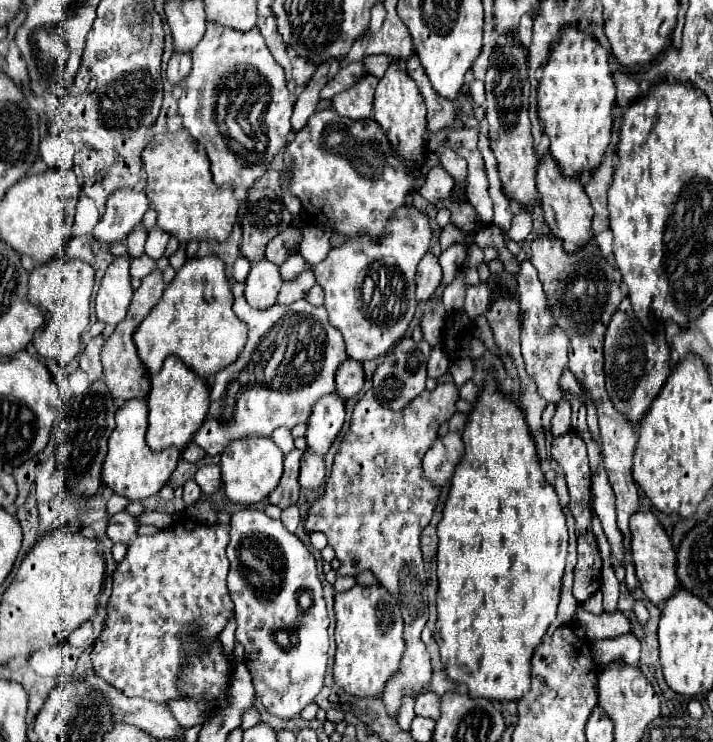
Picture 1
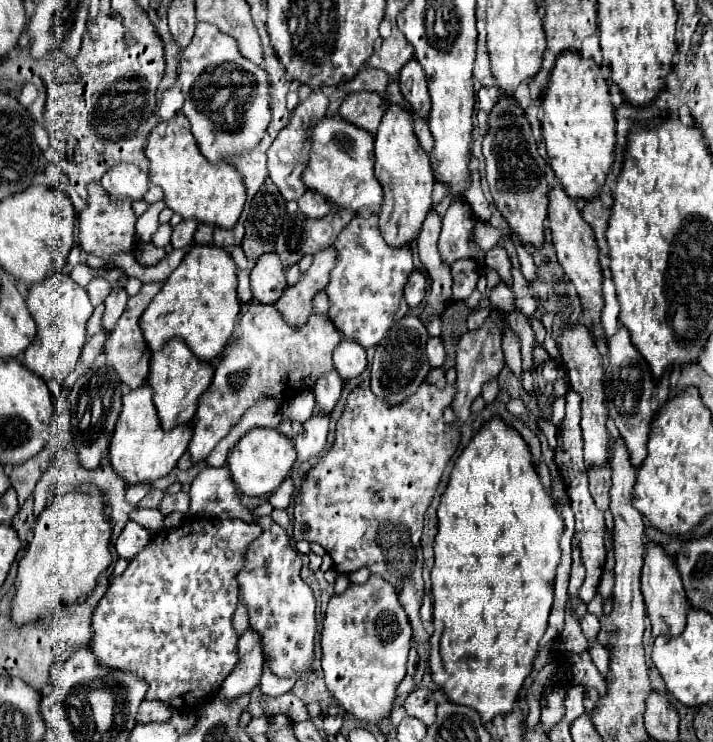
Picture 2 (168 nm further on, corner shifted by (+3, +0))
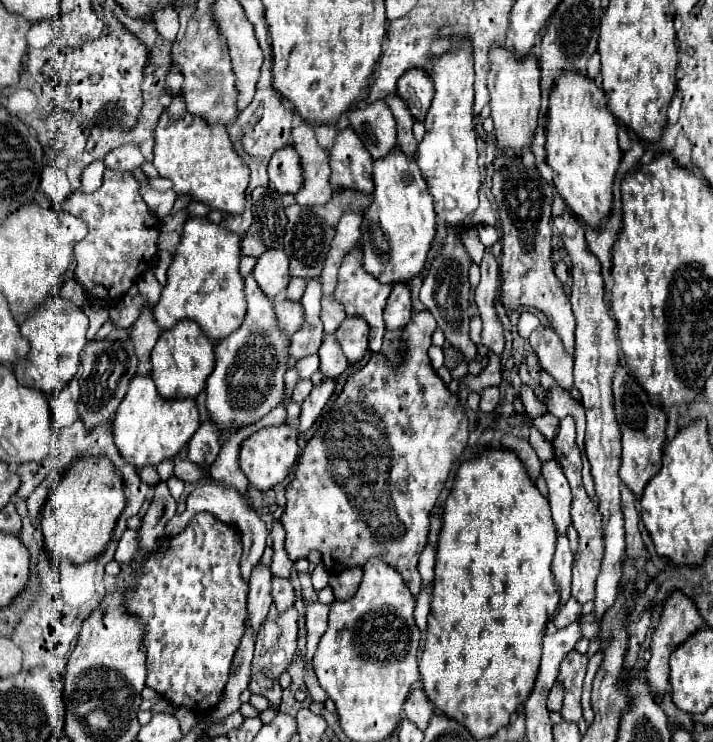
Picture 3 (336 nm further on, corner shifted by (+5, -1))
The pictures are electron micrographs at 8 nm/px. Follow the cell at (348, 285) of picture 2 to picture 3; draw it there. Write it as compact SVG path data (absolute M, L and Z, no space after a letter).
M356 245L342 259L334 297L336 297L336 301L340 301L344 305L346 317L361 317L369 323L368 349L372 353L378 353L380 352L380 345L382 345L382 337L386 333L383 321L384 307L386 307L386 301L388 301L388 293L392 291L394 285L382 285L380 281L376 281L376 277L372 277L372 273L366 273L362 257L364 257L364 253L362 253L360 245Z

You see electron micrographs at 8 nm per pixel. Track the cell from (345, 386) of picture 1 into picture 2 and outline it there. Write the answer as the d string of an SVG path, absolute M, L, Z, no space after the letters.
M342 338L334 350L334 366L344 380L356 378L366 368L366 350L352 338Z

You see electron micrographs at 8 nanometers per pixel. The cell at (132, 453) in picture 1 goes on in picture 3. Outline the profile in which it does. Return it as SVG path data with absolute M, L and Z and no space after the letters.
M138 375L130 381L128 393L114 417L114 443L124 461L136 465L136 469L142 469L148 465L158 465L160 461L178 455L180 449L188 445L198 427L200 427L200 415L194 399L164 401L156 393L152 377Z

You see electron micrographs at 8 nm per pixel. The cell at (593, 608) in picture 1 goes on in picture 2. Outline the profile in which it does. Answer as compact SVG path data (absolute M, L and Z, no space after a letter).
M586 612L586 614L580 618L580 628L582 628L586 640L590 642L590 640L596 640L596 636L598 636L598 628L600 628L600 622L598 622L598 618L596 618L594 614Z

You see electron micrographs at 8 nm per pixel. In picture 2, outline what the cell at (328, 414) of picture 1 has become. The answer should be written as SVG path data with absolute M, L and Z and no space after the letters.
M330 370L326 374L322 374L316 384L314 384L314 396L318 402L320 412L332 412L332 408L336 406L340 392L342 392L344 380L338 374L338 370Z

